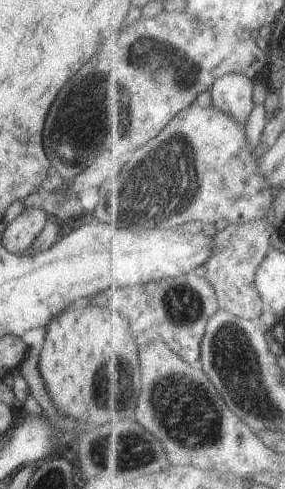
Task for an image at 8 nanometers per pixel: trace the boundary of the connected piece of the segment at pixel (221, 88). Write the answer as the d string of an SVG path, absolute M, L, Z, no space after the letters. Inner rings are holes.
M227 74L216 81L212 95L213 105L248 127L249 120L258 107L255 103L255 81L246 75Z

